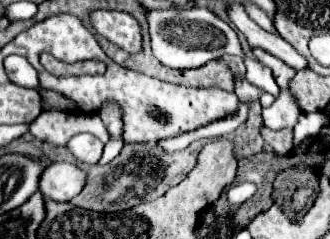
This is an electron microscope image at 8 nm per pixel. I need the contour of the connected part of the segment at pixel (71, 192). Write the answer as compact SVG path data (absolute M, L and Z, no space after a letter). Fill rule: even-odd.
M51 163L39 179L39 191L45 199L59 203L71 201L85 185L85 175L71 163Z

